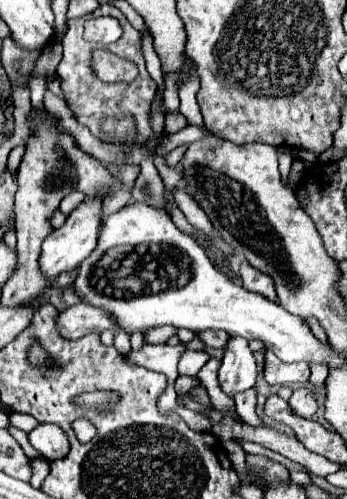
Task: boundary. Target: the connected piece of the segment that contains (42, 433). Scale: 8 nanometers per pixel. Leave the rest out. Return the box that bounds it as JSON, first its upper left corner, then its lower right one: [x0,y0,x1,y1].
[27,424,69,460]

